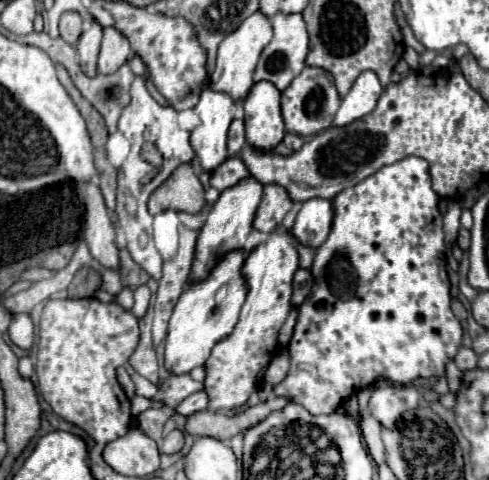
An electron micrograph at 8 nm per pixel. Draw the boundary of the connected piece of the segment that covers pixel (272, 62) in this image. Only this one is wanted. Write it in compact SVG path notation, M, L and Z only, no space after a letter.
M276 13L272 17L272 27L274 27L274 37L272 41L264 47L260 61L256 65L254 71L254 81L270 81L274 83L280 91L286 89L292 79L304 69L304 61L308 55L308 31L306 31L306 23L302 13Z

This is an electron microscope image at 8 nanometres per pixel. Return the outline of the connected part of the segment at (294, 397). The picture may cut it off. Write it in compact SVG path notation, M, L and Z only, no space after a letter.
M406 157L398 161L396 165L386 165L384 169L376 171L372 177L364 179L360 185L354 185L352 189L344 189L332 199L332 207L334 207L332 229L324 245L316 249L316 257L310 269L314 277L314 285L306 301L298 307L298 321L294 327L294 335L288 343L290 371L284 377L284 381L280 381L274 387L274 395L282 395L282 397L288 397L290 401L304 405L312 415L322 415L322 413L332 413L352 393L356 393L362 387L372 385L378 379L388 379L394 385L408 385L418 377L442 377L446 373L446 363L454 359L454 355L460 349L462 327L450 309L450 281L446 273L446 249L448 247L446 247L446 235L442 227L442 213L438 205L440 205L440 195L432 189L428 161L420 157Z

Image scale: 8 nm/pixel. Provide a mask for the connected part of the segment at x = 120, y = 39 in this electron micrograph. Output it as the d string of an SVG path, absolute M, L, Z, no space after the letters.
M104 27L102 47L98 55L98 71L114 73L120 65L124 65L132 57L132 49L128 39L114 27Z

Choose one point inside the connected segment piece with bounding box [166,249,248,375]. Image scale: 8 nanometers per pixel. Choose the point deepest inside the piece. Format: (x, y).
(206, 313)

